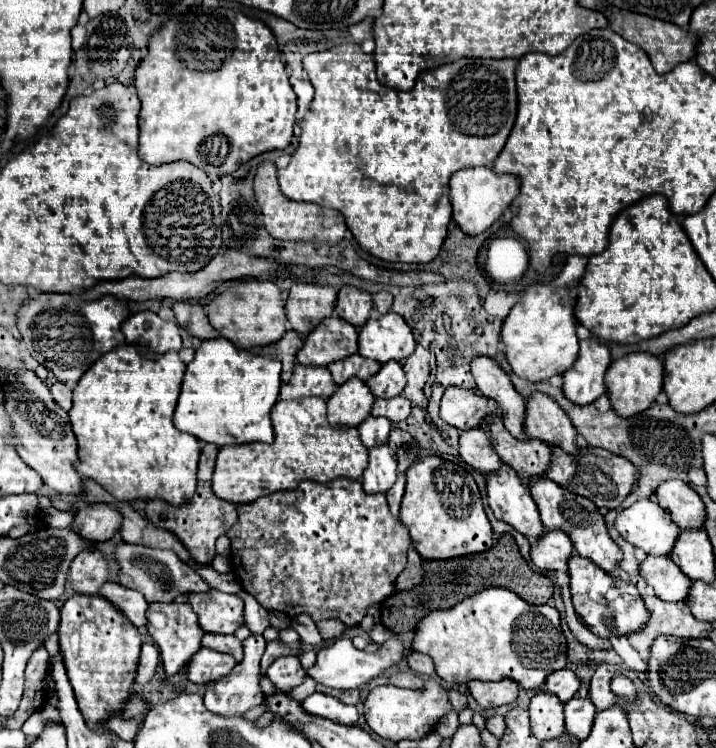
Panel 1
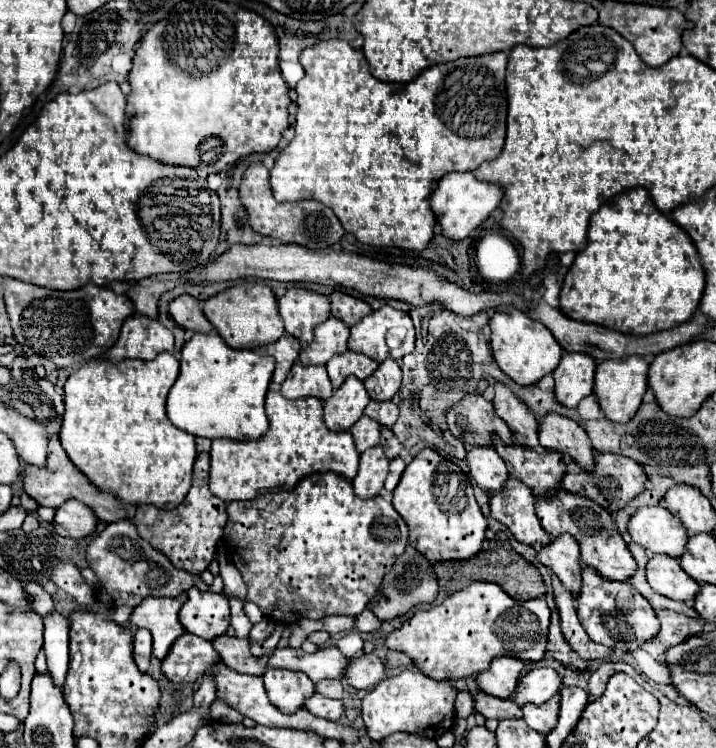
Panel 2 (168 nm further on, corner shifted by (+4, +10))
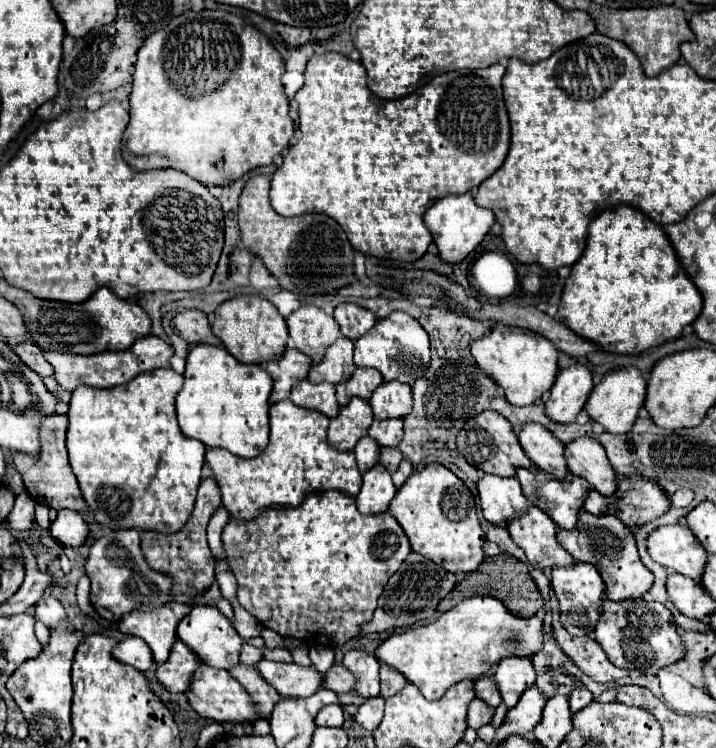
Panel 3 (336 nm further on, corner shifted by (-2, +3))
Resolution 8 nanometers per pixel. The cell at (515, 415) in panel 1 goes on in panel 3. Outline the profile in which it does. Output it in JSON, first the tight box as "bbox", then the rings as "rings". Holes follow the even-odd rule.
{"bbox":[518,423,568,479],"rings":[[[538,423],[524,425],[518,435],[524,453],[532,459],[532,463],[554,475],[556,479],[564,479],[568,475],[566,459],[564,459],[564,443],[558,441],[550,431],[546,431]]]}

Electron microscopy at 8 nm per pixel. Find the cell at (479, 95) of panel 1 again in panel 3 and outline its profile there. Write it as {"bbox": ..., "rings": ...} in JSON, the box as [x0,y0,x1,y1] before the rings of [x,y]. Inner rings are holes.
{"bbox":[270,53,510,261],"rings":[[[324,53],[324,55],[314,55],[308,61],[306,67],[306,83],[304,87],[296,93],[296,101],[298,101],[298,113],[300,113],[300,139],[296,141],[296,145],[290,147],[288,155],[284,157],[284,163],[276,169],[274,177],[272,177],[272,189],[270,189],[270,205],[272,209],[282,215],[282,217],[296,217],[296,215],[304,215],[304,213],[324,213],[328,217],[332,217],[348,235],[348,241],[352,243],[352,247],[364,255],[372,255],[378,259],[394,259],[394,261],[416,261],[420,259],[428,245],[432,243],[432,235],[426,229],[422,215],[424,211],[438,199],[446,197],[446,195],[462,195],[468,193],[472,189],[476,189],[484,179],[488,179],[506,159],[508,147],[510,147],[510,123],[508,123],[508,115],[506,115],[506,107],[504,107],[504,97],[502,97],[502,77],[506,73],[506,67],[496,63],[490,65],[488,69],[476,69],[476,71],[452,71],[452,73],[444,73],[434,77],[428,85],[416,89],[412,95],[402,97],[398,101],[384,101],[384,99],[376,99],[370,89],[366,87],[366,71],[362,67],[362,63],[350,61],[348,57],[340,55],[340,53]]]}

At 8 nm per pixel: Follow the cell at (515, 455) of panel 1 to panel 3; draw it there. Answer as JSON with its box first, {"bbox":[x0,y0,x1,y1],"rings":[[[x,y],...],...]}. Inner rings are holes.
{"bbox":[516,469,590,531],"rings":[[[518,469],[516,473],[520,485],[522,485],[522,491],[526,495],[526,499],[536,505],[538,509],[542,509],[546,515],[552,517],[552,521],[560,527],[560,529],[566,529],[570,531],[572,527],[576,527],[578,523],[578,513],[582,511],[582,505],[584,505],[584,499],[588,497],[588,491],[590,491],[590,483],[586,479],[580,479],[574,475],[574,479],[554,479],[552,475],[544,473],[544,471],[538,471],[538,473],[532,473],[528,469]]]}

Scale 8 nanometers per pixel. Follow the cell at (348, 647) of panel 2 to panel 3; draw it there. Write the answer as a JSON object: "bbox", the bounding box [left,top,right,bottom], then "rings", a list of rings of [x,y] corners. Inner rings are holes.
{"bbox":[344,651,380,699],"rings":[[[348,651],[344,655],[344,667],[354,673],[356,683],[354,683],[354,691],[362,697],[362,699],[372,699],[378,697],[380,693],[380,677],[378,677],[378,661],[374,655],[368,655],[364,651]]]}

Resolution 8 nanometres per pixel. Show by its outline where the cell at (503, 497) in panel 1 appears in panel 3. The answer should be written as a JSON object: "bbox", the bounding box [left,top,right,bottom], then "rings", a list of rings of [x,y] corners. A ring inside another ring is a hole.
{"bbox":[508,505,576,571],"rings":[[[530,505],[524,519],[508,523],[508,531],[512,541],[526,553],[526,559],[534,569],[544,571],[548,567],[572,567],[576,563],[558,543],[556,523],[552,523],[552,519],[548,519],[548,515],[534,505]]]}

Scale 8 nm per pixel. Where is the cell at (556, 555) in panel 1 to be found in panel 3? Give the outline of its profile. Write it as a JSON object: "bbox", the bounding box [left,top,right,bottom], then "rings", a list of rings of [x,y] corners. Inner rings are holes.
{"bbox":[552,563,604,637],"rings":[[[576,563],[574,567],[554,567],[552,569],[552,589],[558,599],[560,607],[560,621],[564,629],[574,637],[590,635],[600,619],[602,613],[602,595],[604,595],[604,581],[592,563]]]}

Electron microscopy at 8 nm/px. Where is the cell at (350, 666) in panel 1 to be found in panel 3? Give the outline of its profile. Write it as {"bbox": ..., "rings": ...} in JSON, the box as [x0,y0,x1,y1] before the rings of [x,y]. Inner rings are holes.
{"bbox":[256,659,322,699],"rings":[[[264,659],[256,665],[256,671],[284,699],[304,699],[322,687],[322,673],[318,673],[312,665],[302,667],[296,663],[276,663]]]}

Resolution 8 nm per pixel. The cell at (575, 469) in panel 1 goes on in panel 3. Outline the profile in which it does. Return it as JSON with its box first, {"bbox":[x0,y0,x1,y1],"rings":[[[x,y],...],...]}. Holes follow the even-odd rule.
{"bbox":[584,475,670,527],"rings":[[[638,475],[620,479],[618,489],[612,497],[604,497],[592,489],[588,499],[584,501],[584,511],[592,515],[616,515],[626,527],[640,527],[640,525],[652,523],[654,519],[664,515],[668,509],[670,509],[670,499],[666,497],[666,491],[656,481],[638,477]]]}

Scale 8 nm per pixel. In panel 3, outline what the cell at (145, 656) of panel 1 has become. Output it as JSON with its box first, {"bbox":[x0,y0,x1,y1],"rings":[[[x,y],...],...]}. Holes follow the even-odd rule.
{"bbox":[112,637,154,671],"rings":[[[126,637],[122,639],[114,651],[112,657],[118,659],[120,663],[128,663],[138,671],[146,671],[152,667],[154,659],[152,659],[152,651],[150,647],[140,639],[140,637]]]}

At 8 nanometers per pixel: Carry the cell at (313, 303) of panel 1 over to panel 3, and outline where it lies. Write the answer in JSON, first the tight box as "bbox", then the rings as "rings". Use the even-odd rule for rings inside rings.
{"bbox":[288,305,340,363],"rings":[[[304,305],[288,317],[288,333],[294,347],[314,363],[320,363],[324,351],[340,337],[334,317],[314,305]]]}

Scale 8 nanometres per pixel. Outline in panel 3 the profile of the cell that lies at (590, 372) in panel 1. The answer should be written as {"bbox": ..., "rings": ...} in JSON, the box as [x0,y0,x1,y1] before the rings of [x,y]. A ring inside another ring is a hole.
{"bbox":[544,363,594,423],"rings":[[[574,363],[562,369],[544,403],[546,415],[554,423],[574,423],[576,415],[584,409],[592,387],[594,383],[588,367]]]}

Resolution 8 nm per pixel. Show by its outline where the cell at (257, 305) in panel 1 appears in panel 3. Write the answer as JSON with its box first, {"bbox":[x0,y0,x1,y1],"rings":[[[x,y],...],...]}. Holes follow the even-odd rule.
{"bbox":[212,295,288,365],"rings":[[[240,295],[230,301],[224,301],[214,315],[216,315],[212,321],[214,335],[224,343],[226,351],[240,363],[262,365],[268,359],[278,359],[280,355],[284,355],[288,345],[286,321],[278,313],[278,309],[260,295]]]}

